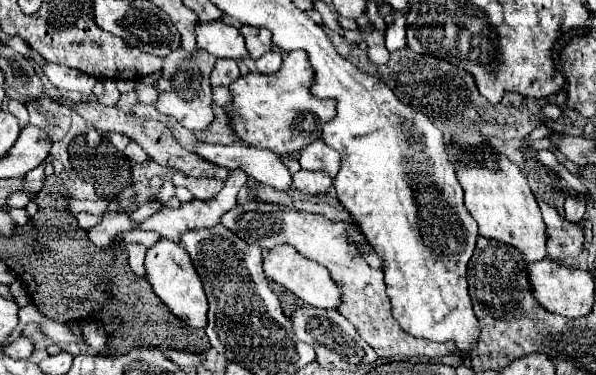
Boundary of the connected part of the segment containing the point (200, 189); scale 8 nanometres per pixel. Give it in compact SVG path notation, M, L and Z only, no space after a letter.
M174 172L172 174L172 182L174 182L174 186L188 188L194 194L194 198L198 198L198 200L210 200L222 190L222 182L220 180L194 178L194 176L188 176L188 174L182 174L182 172Z

